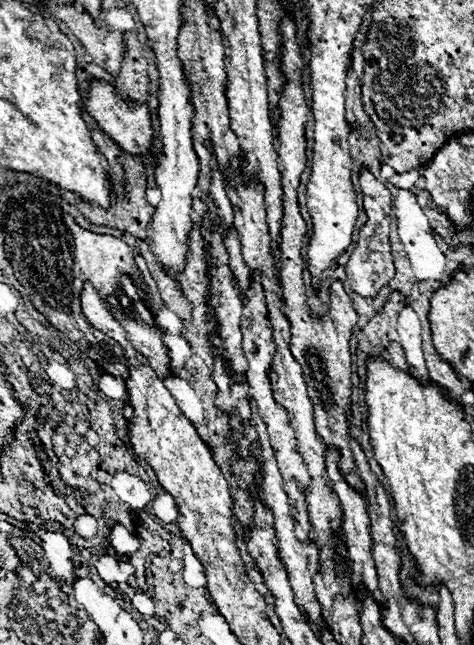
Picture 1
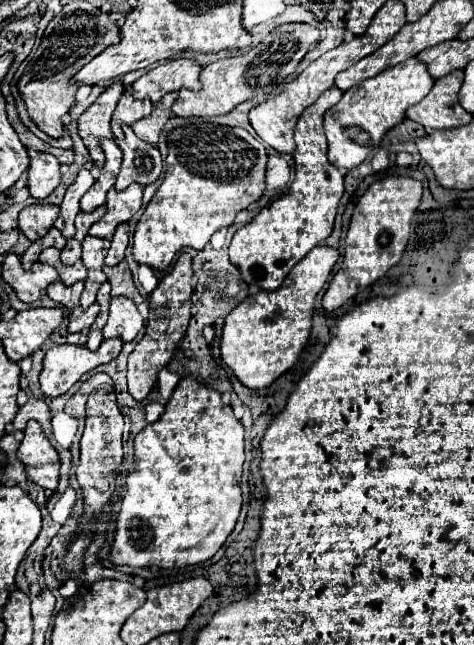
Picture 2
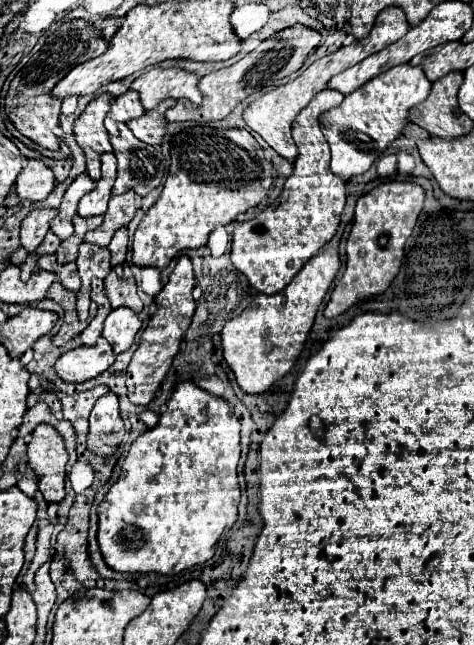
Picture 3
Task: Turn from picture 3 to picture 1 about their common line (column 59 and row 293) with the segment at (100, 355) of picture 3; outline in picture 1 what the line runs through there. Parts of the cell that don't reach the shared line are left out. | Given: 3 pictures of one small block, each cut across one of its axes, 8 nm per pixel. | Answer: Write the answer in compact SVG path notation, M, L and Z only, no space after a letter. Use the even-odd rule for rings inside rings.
M366 168L360 172L360 186L362 186L362 194L364 194L364 210L366 210L368 220L360 230L360 238L358 238L354 252L350 254L350 260L346 264L346 274L348 274L350 286L354 288L354 292L358 292L360 296L374 296L396 274L394 258L390 252L390 240L388 240L388 230L390 230L390 222L392 222L390 220L392 218L392 194Z

